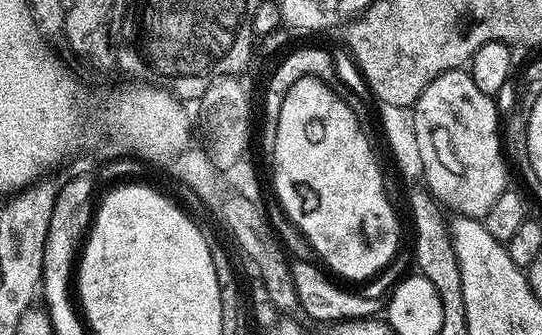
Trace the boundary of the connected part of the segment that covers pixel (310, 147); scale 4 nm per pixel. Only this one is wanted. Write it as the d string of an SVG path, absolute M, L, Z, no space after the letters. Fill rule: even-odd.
M302 78L289 88L289 92L285 92L281 116L273 131L275 151L271 154L271 178L275 181L273 194L278 198L283 213L307 237L312 251L323 257L322 265L332 275L340 274L355 282L363 282L378 270L385 269L401 240L401 233L395 229L391 210L388 210L392 199L383 188L385 174L375 171L367 142L357 131L360 122L354 108L335 88L319 78Z

